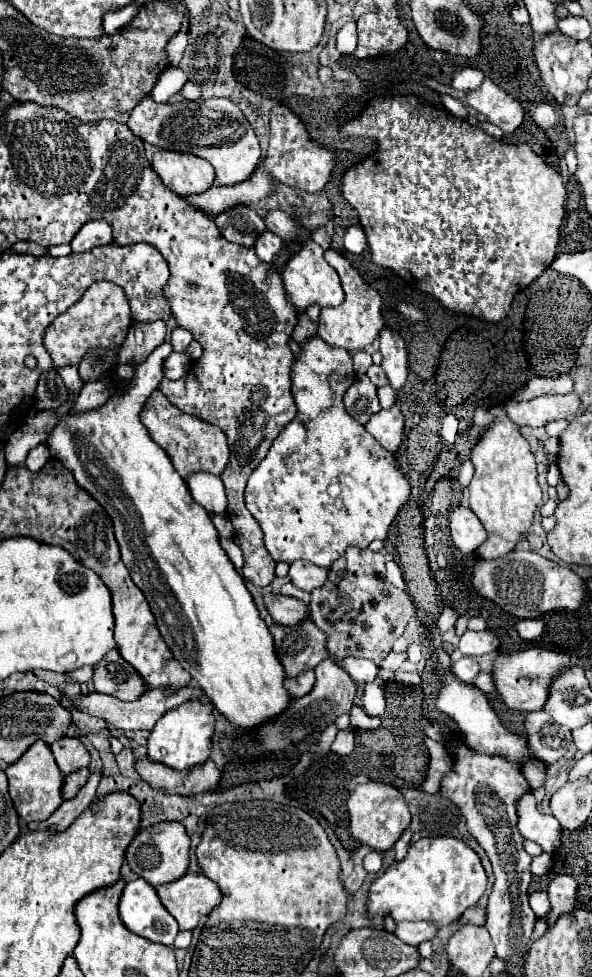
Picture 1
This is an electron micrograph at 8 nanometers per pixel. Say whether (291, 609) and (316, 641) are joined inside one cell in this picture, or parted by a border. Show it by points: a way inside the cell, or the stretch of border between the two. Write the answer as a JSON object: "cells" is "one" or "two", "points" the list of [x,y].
{"cells":"two","points":[[275,623],[286,626],[298,625],[298,622],[301,622],[302,620],[304,620],[304,618],[307,618],[308,616]]}

